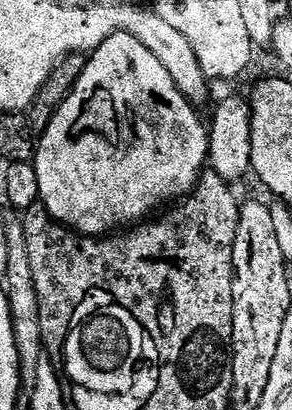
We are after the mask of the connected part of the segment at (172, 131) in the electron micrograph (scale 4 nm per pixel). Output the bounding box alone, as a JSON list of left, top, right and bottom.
[35,32,209,236]

